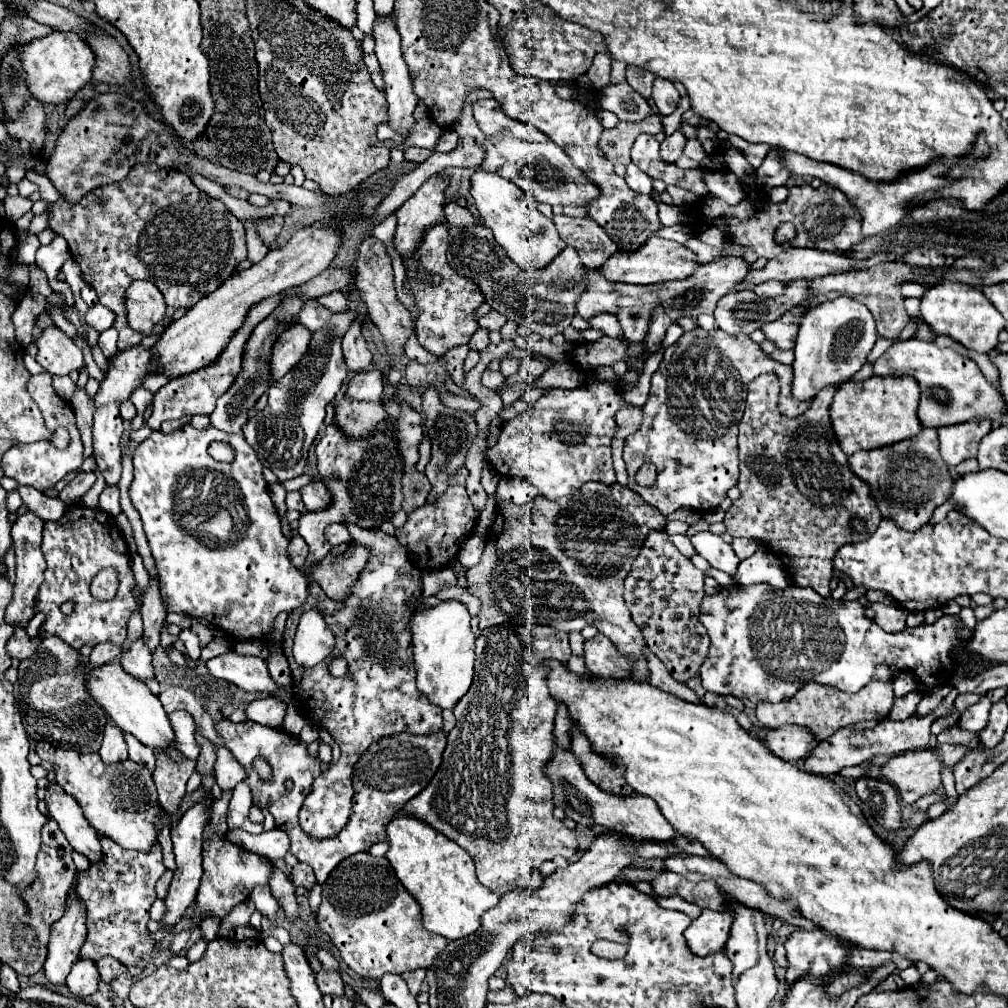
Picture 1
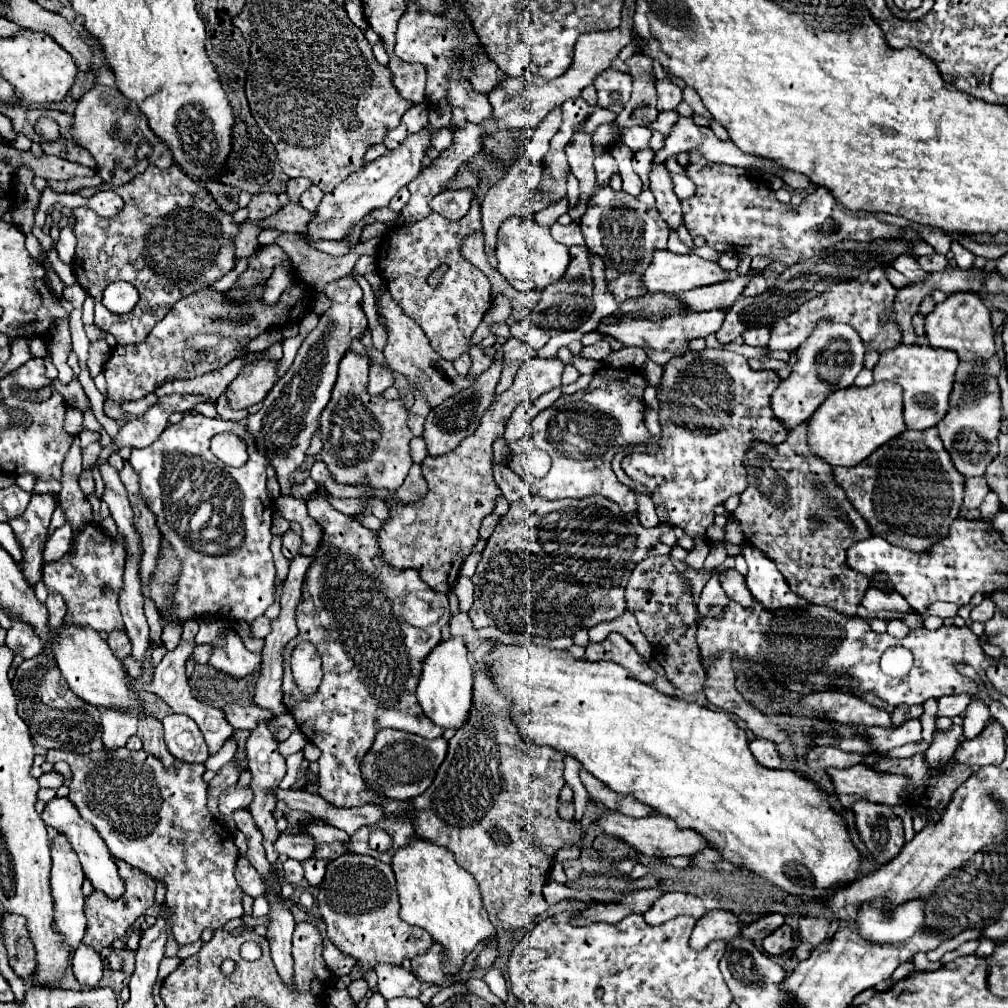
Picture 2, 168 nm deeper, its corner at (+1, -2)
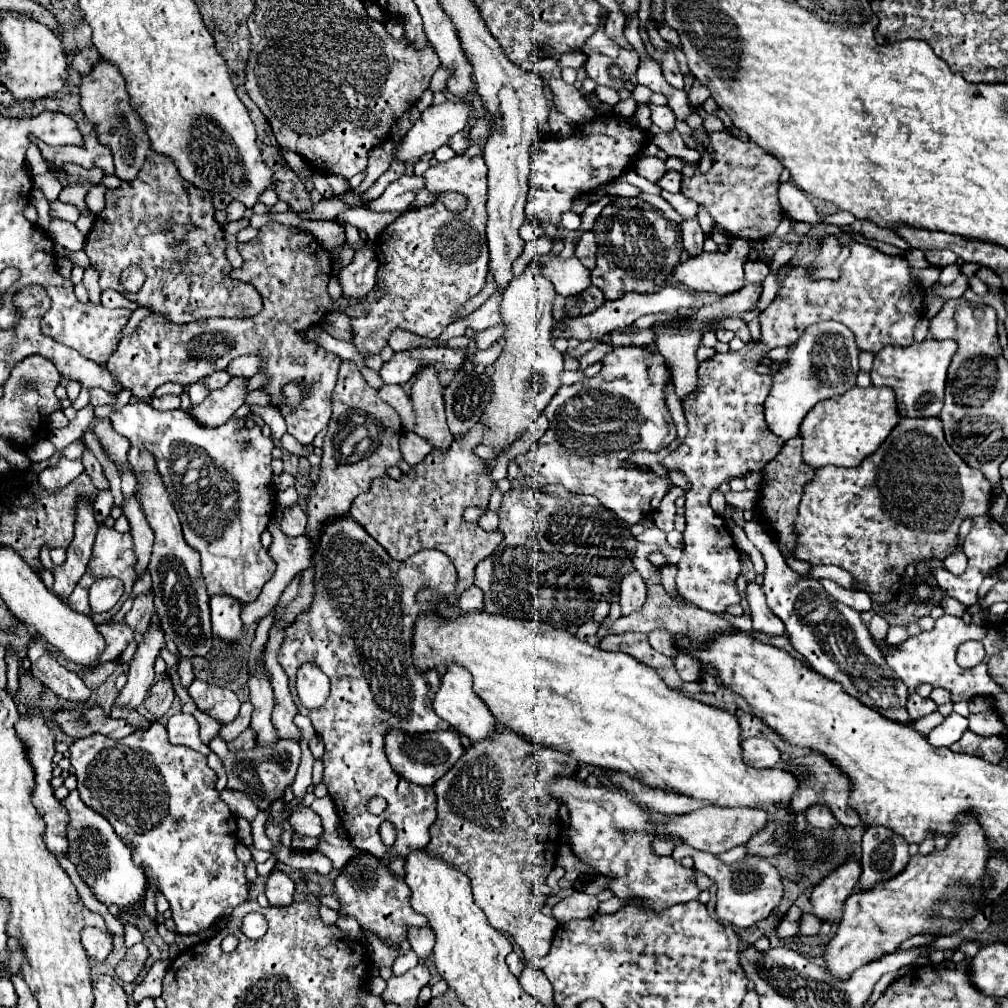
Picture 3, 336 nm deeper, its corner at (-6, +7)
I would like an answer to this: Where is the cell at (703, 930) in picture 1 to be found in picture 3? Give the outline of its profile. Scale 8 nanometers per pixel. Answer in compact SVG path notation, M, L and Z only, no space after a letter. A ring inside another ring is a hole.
M694 851L694 869L708 875L718 891L716 891L716 917L734 927L750 927L762 919L766 919L782 899L782 877L774 865L770 865L764 857L746 855L734 863L724 863L718 855Z

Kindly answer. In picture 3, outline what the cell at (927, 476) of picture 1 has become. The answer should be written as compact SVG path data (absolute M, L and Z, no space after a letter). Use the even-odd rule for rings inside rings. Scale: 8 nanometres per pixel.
M900 419L900 423L892 429L892 433L886 437L886 441L878 447L876 453L872 453L870 457L866 457L860 465L856 467L834 467L834 465L828 465L828 467L820 467L816 469L816 475L810 483L806 483L804 487L804 495L802 495L802 501L800 501L800 507L798 507L798 517L796 517L796 533L798 533L798 545L796 545L796 551L794 551L794 559L800 559L800 561L806 561L810 565L818 565L818 563L824 563L824 565L838 565L842 569L846 569L852 577L854 577L854 591L864 591L868 595L872 595L870 599L874 603L886 603L890 599L894 599L898 595L898 583L900 579L904 577L904 571L910 567L910 565L918 565L920 561L926 561L926 559L946 559L950 553L954 553L960 545L960 537L958 537L958 529L960 529L960 523L968 517L978 517L978 515L986 515L988 513L988 507L990 507L990 499L994 495L994 485L976 469L968 467L952 449L950 445L946 443L944 439L944 433L942 433L942 425L940 425L940 419Z

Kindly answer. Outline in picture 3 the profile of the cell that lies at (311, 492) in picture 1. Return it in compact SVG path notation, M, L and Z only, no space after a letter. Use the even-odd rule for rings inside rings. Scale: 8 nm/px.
M342 517L334 519L322 529L320 545L314 553L316 563L316 595L312 607L306 615L300 615L292 627L288 627L288 639L284 639L280 647L280 665L290 679L290 691L298 713L308 715L316 733L326 743L326 753L322 757L324 763L324 783L330 791L330 797L336 805L340 823L348 835L348 839L358 847L366 849L372 855L384 855L386 847L380 839L380 823L388 821L396 827L396 841L390 847L398 855L406 857L410 851L424 849L430 841L430 825L436 821L436 795L432 787L412 785L410 781L398 777L384 753L384 735L390 729L402 729L406 733L426 733L426 731L442 731L448 729L432 709L434 695L440 685L438 671L416 673L412 665L412 645L410 635L414 631L410 607L416 603L416 595L422 589L430 589L434 593L452 591L456 583L456 569L452 561L440 551L420 551L412 555L408 561L392 561L392 557L360 527L354 519ZM304 661L312 661L322 673L330 677L330 695L328 701L318 709L302 707L296 693L296 671ZM382 795L388 801L388 807L380 815L372 815L366 811L366 803L370 797Z

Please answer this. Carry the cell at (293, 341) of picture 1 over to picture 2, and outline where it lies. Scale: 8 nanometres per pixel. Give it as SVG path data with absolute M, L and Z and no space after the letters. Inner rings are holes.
M255 360L255 364L247 364L239 376L229 384L229 402L233 408L249 408L251 404L261 402L267 392L277 382L279 362L275 360Z

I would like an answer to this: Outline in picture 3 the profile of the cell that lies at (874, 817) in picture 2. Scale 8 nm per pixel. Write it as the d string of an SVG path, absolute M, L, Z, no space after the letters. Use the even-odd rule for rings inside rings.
M868 827L862 837L862 875L858 887L870 891L900 875L908 865L908 843L886 827Z

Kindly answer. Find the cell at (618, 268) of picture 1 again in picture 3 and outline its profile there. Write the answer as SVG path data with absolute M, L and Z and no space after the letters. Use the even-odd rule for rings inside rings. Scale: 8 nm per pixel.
M738 251L728 253L700 253L698 257L690 257L684 263L678 263L674 269L674 277L686 285L690 291L702 293L718 293L730 295L744 287L744 263L746 255Z

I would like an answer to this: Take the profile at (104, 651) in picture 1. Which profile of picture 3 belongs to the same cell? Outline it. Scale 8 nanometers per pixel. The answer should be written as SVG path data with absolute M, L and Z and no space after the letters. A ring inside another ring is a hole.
M152 591L150 593L142 593L142 595L138 595L134 599L134 605L126 613L124 621L126 621L126 625L130 629L144 633L148 623L150 623L150 617L154 615L154 611L156 611L156 607L154 607L154 593Z

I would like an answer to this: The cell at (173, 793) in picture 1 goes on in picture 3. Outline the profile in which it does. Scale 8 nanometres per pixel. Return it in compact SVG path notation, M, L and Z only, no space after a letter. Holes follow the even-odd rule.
M168 675L150 687L148 697L144 701L144 707L152 715L164 715L172 707L172 701L174 701L174 685L172 685L172 679Z

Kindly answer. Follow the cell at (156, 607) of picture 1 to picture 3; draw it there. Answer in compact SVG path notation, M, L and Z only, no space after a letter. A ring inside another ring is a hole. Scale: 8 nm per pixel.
M132 445L132 447L130 447L130 453L128 453L128 461L130 461L130 465L132 465L136 471L156 471L154 455L152 455L148 449L144 449L144 447Z

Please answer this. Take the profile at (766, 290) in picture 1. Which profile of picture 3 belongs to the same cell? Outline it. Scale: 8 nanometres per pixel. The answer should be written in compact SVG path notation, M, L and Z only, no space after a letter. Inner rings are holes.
M749 259L744 265L745 280L749 283L762 283L770 273L770 265L764 259Z

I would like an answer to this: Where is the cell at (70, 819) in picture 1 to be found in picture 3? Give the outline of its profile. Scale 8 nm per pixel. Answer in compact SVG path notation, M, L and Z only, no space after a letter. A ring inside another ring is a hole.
M70 791L70 795L62 801L62 805L70 813L70 823L66 829L66 837L70 843L68 859L76 865L78 875L92 889L92 893L100 903L132 911L132 905L140 903L142 897L146 895L148 879L144 875L144 869L134 865L132 851L128 849L128 845L116 835L114 827L100 813L92 811L88 805L82 803L78 791Z

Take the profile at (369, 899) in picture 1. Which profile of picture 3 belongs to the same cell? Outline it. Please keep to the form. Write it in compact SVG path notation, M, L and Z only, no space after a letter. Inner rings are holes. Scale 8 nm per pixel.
M362 855L344 867L336 879L336 895L342 905L342 915L356 917L362 927L378 935L382 941L390 939L394 945L400 945L400 941L406 939L408 927L422 927L428 921L424 915L412 911L410 887L402 879L394 879L394 875L372 855Z

